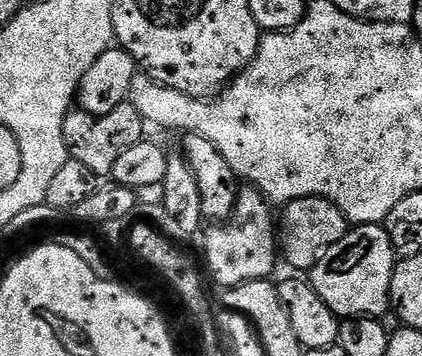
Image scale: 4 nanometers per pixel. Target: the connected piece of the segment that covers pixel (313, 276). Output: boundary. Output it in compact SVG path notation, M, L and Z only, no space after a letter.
M359 224L348 229L347 235L337 244L333 244L325 253L319 257L319 263L309 271L309 281L311 287L329 304L329 308L340 319L349 318L378 318L388 313L391 306L391 281L397 255L386 229L379 224Z

